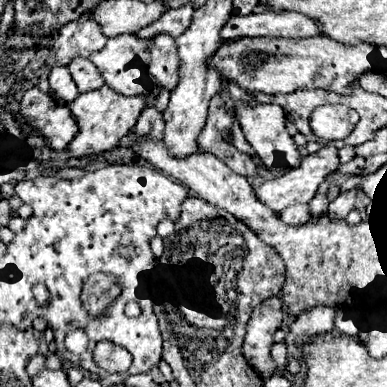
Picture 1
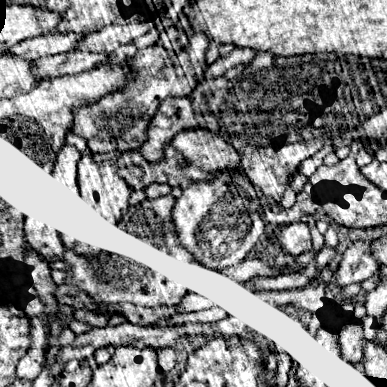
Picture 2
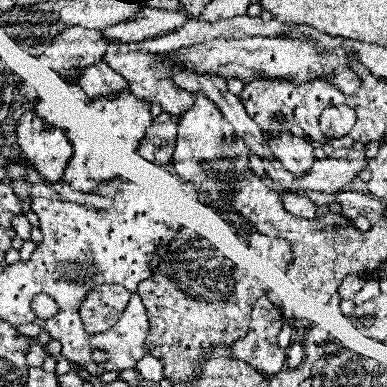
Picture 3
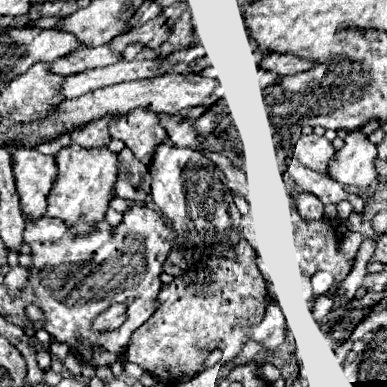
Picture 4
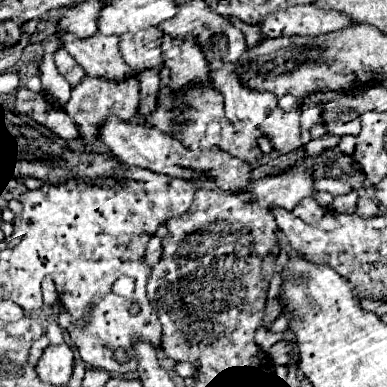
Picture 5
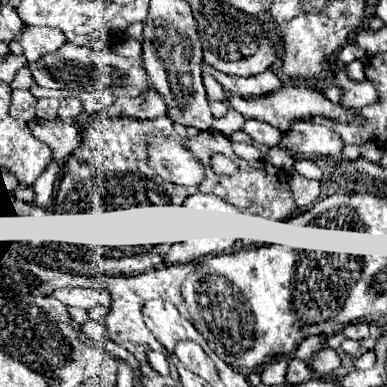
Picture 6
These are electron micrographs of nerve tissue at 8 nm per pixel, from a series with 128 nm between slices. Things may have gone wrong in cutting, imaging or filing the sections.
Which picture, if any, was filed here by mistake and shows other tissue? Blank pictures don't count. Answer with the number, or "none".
6

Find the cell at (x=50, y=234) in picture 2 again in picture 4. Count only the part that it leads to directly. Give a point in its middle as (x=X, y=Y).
(x=36, y=173)

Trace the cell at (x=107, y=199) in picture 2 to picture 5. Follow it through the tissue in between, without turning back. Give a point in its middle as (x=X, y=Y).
(x=93, y=102)

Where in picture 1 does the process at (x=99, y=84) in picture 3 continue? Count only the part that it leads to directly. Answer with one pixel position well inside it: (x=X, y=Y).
(x=86, y=76)

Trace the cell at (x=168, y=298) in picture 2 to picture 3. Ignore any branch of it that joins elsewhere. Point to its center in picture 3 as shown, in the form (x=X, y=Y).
(x=80, y=246)

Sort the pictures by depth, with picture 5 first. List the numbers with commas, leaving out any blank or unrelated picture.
5, 1, 3, 4, 2

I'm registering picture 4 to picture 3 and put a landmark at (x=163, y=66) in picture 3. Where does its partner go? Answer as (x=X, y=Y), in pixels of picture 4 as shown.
(x=127, y=95)

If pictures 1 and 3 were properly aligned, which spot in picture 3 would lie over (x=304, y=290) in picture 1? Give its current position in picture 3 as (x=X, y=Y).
(x=313, y=276)

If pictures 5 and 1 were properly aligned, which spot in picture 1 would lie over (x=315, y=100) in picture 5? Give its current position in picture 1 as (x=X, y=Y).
(x=324, y=97)

